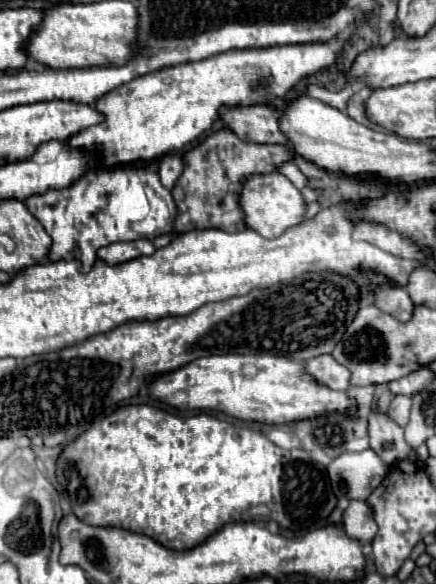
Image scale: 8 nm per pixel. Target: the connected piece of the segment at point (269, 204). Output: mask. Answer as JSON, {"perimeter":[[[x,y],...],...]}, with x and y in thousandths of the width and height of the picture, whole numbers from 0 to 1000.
{"perimeter":[[[635,293],[571,303],[571,310],[562,310],[553,324],[548,351],[562,365],[557,372],[562,385],[603,406],[640,406],[644,399],[654,399],[654,392],[690,382],[695,365],[700,365],[700,348],[686,324],[654,300]]]}

